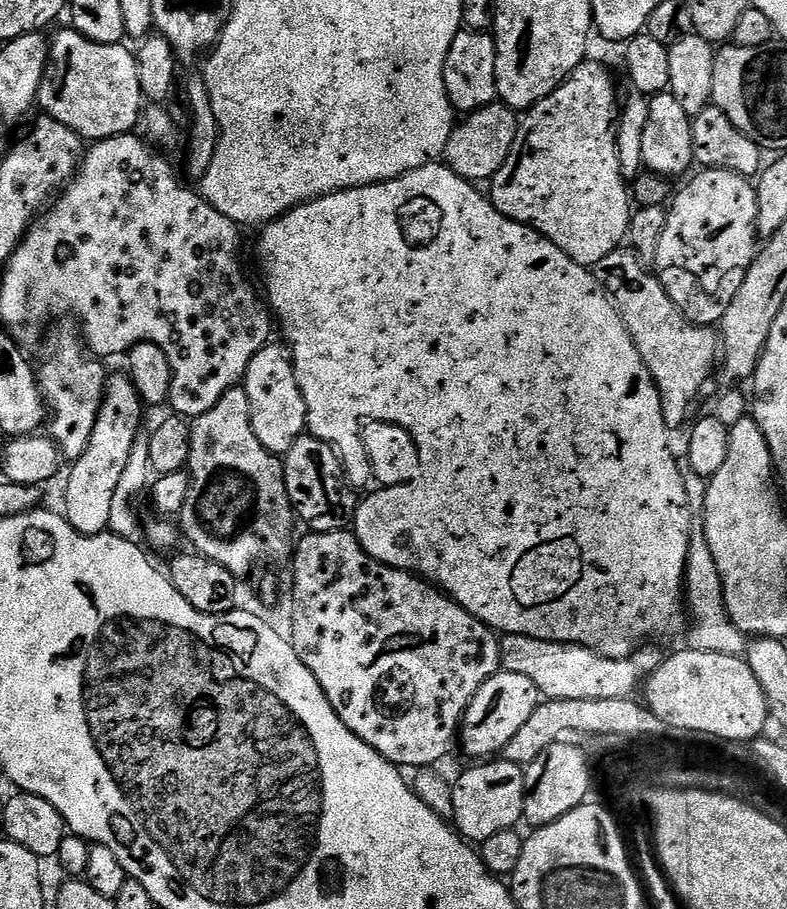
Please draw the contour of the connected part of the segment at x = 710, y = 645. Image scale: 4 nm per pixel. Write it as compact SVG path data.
M700 522L693 523L690 534L688 569L684 572L684 588L686 589L686 612L690 617L690 627L686 632L687 647L697 652L743 657L746 652L746 637L734 626L726 610L722 574L718 574L718 562L714 562L714 554L710 554L710 542L706 542L706 530Z

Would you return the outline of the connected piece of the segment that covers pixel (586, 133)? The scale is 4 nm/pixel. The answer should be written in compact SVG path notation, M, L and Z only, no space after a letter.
M585 59L584 63L579 64L564 83L559 84L546 98L542 98L542 102L538 102L533 108L527 109L523 113L520 120L520 129L514 138L514 146L510 146L510 154L506 158L506 162L502 162L502 170L498 170L498 174L492 177L493 192L490 197L492 205L503 216L519 224L524 224L528 228L534 229L535 232L540 232L550 242L554 242L554 246L562 249L574 262L585 266L594 266L598 262L602 262L602 258L606 258L606 254L616 251L627 241L628 227L632 221L634 211L634 204L630 199L630 188L620 169L618 150L616 149L616 126L618 123L616 84L612 81L607 66L592 59Z

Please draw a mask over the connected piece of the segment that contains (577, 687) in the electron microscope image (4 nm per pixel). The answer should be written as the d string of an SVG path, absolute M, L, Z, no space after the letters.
M522 634L500 636L500 666L510 674L522 674L538 686L541 697L550 700L562 698L629 698L649 676L658 670L662 653L648 642L629 656L611 660L594 650L577 644L546 642L538 638L526 638Z

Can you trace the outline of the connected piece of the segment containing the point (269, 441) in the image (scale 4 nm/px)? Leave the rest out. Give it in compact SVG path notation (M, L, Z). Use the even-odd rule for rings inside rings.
M269 342L265 344L250 362L246 370L242 386L250 398L250 418L254 426L254 434L258 434L258 442L266 446L273 454L283 454L294 446L299 436L305 435L308 426L308 411L302 398L302 390L298 386L296 365L283 343Z

